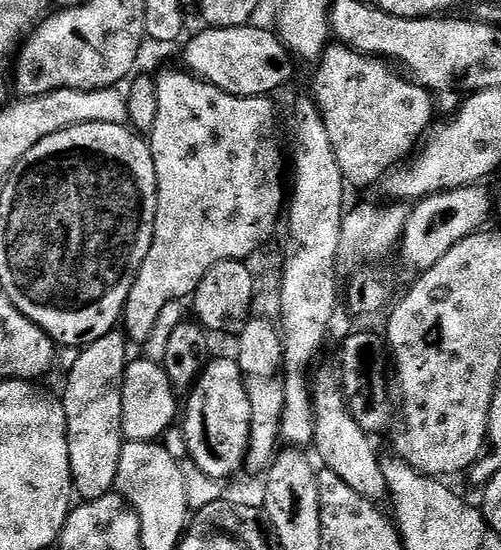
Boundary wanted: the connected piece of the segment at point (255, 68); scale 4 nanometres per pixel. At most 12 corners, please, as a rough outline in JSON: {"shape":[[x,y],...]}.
{"shape":[[256,23],[205,28],[183,64],[235,97],[291,75],[288,48]]}

